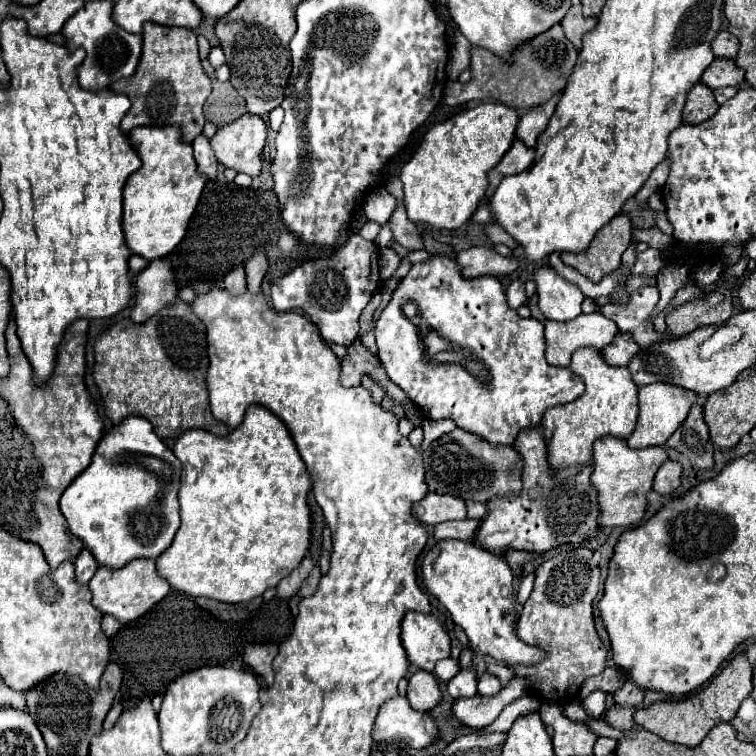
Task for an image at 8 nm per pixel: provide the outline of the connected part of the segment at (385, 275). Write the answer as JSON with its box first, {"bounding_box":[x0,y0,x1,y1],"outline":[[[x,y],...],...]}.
{"bounding_box":[380,248,400,280],"outline":[[[390,248],[380,250],[380,276],[382,276],[382,280],[388,280],[394,274],[394,270],[398,268],[398,264],[400,264],[400,256],[394,250],[390,250]]]}

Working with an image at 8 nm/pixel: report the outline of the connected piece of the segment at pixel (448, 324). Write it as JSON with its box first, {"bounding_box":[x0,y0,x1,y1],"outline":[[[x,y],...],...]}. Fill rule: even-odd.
{"bounding_box":[376,256,584,446],"outline":[[[432,256],[426,262],[412,264],[410,272],[400,280],[398,288],[392,294],[390,304],[382,310],[376,326],[376,346],[378,346],[378,358],[382,366],[386,368],[386,374],[394,384],[398,384],[410,400],[422,410],[424,416],[432,420],[452,418],[458,428],[472,432],[476,436],[482,436],[484,440],[492,444],[510,446],[516,438],[516,434],[522,428],[538,426],[544,412],[552,406],[560,406],[566,402],[576,400],[584,392],[584,382],[568,368],[550,366],[544,358],[544,324],[540,324],[534,318],[520,318],[516,310],[508,308],[506,294],[502,284],[494,276],[482,276],[482,278],[462,278],[460,266],[446,256]],[[404,302],[414,302],[418,306],[420,318],[440,334],[440,338],[458,344],[460,348],[466,348],[478,364],[482,364],[486,376],[478,378],[470,370],[466,370],[460,364],[440,364],[432,362],[426,354],[424,338],[410,320],[402,314],[400,306]]]}

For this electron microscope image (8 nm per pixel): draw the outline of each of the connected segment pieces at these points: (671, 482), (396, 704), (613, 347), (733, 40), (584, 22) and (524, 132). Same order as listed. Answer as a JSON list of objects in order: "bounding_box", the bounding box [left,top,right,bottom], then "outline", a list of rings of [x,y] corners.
[{"bounding_box":[654,460,682,494],"outline":[[[666,460],[656,476],[654,476],[654,490],[658,494],[670,494],[680,486],[680,476],[682,476],[682,466],[676,460]]]},{"bounding_box":[372,696,438,748],"outline":[[[396,696],[380,706],[372,738],[386,744],[408,744],[426,748],[438,736],[438,728],[428,712],[414,710],[404,696]]]},{"bounding_box":[600,332,640,366],"outline":[[[618,332],[614,336],[614,340],[610,342],[610,346],[602,348],[600,354],[606,360],[606,364],[610,366],[626,366],[630,362],[630,358],[640,350],[640,346],[632,340],[630,334],[626,332]]]},{"bounding_box":[712,32,740,58],"outline":[[[718,32],[718,36],[712,40],[712,52],[718,58],[734,58],[738,48],[740,48],[738,38],[732,36],[730,32]]]},{"bounding_box":[560,6,598,50],"outline":[[[574,6],[574,8],[570,8],[570,12],[564,16],[564,20],[560,24],[566,32],[566,38],[580,50],[582,48],[582,36],[586,32],[590,32],[598,24],[598,20],[596,18],[584,18],[582,6]]]},{"bounding_box":[516,96,560,148],"outline":[[[552,96],[548,102],[540,104],[540,106],[534,106],[534,108],[530,108],[526,114],[520,116],[516,136],[518,136],[526,146],[532,146],[532,148],[534,148],[538,134],[546,130],[548,120],[550,120],[550,116],[554,114],[554,108],[556,108],[558,100],[560,100],[560,96]]]}]

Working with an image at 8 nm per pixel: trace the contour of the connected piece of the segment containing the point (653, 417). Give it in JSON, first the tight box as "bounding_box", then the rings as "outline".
{"bounding_box":[626,382,698,448],"outline":[[[654,382],[650,386],[638,388],[638,420],[634,432],[626,438],[630,448],[648,448],[648,446],[662,446],[670,438],[670,434],[684,422],[690,406],[698,400],[698,396],[690,390],[684,390],[674,384]]]}

